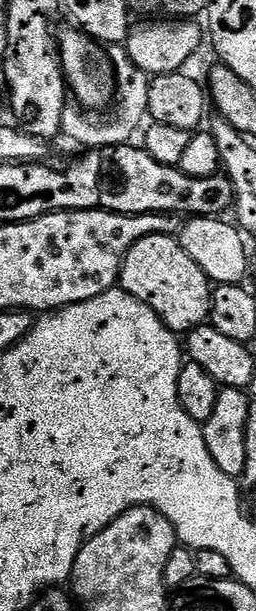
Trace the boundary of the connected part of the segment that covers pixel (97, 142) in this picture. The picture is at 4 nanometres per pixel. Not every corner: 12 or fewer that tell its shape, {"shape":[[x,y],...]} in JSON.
{"shape":[[120,45],[116,71],[116,120],[64,108],[63,138],[84,149],[129,142],[146,119],[150,77]]}

